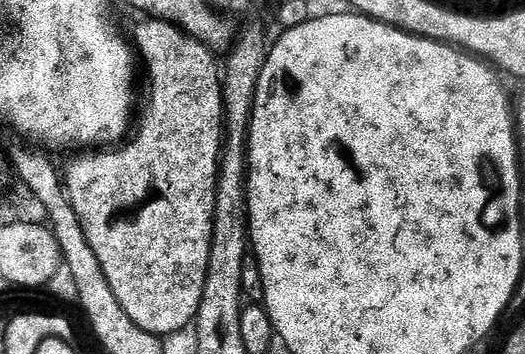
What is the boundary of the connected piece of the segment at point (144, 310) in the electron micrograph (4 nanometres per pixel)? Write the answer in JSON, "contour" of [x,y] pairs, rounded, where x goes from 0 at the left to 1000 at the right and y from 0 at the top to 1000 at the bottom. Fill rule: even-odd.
{"contour":[[[290,59],[288,119],[272,130],[272,153],[280,161],[280,186],[288,195],[288,302],[272,333],[272,359],[257,390],[251,412],[227,424],[221,435],[211,429],[189,429],[183,446],[150,446],[135,472],[124,480],[124,528],[143,590],[143,607],[150,616],[154,644],[162,655],[162,678],[170,678],[170,701],[190,737],[192,757],[206,785],[208,814],[215,833],[229,850],[246,901],[274,929],[276,938],[316,949],[337,941],[362,924],[379,884],[379,862],[390,825],[390,791],[398,757],[398,723],[402,720],[402,669],[406,667],[406,633],[410,630],[410,556],[417,528],[417,460],[429,410],[429,314],[425,308],[425,234],[421,229],[421,186],[410,178],[411,155],[394,133],[383,127],[371,107],[349,93],[339,73],[326,62]]]}

